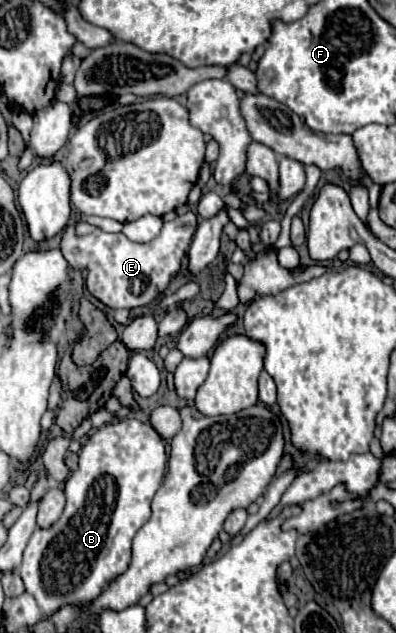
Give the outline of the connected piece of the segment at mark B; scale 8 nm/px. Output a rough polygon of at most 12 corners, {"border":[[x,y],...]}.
{"border":[[114,421],[80,449],[66,509],[18,573],[46,617],[130,563],[166,445]]}

